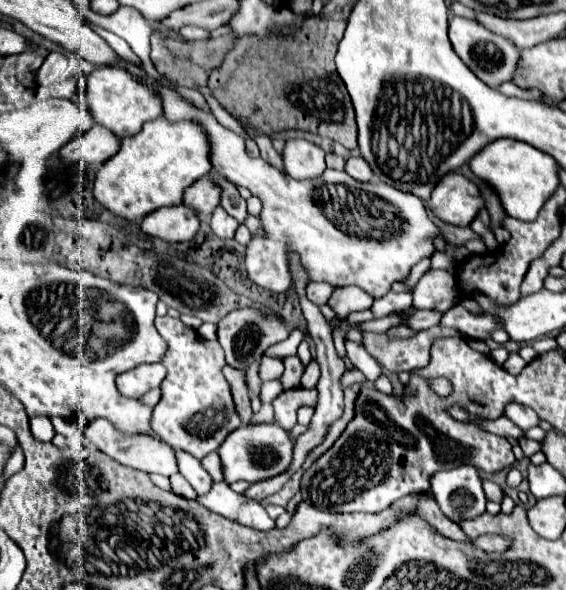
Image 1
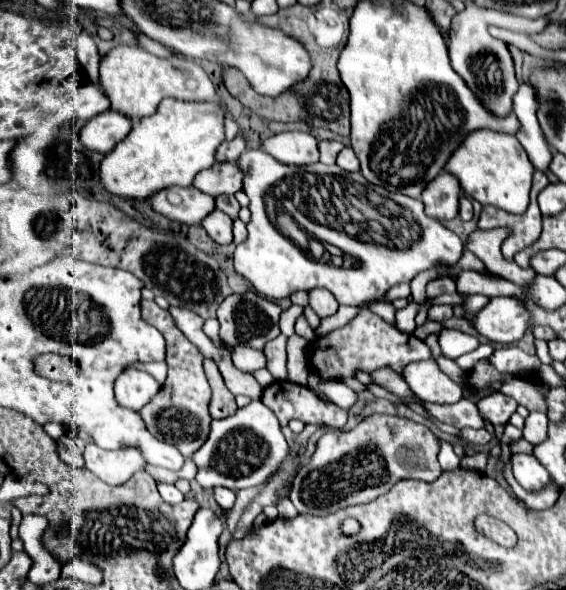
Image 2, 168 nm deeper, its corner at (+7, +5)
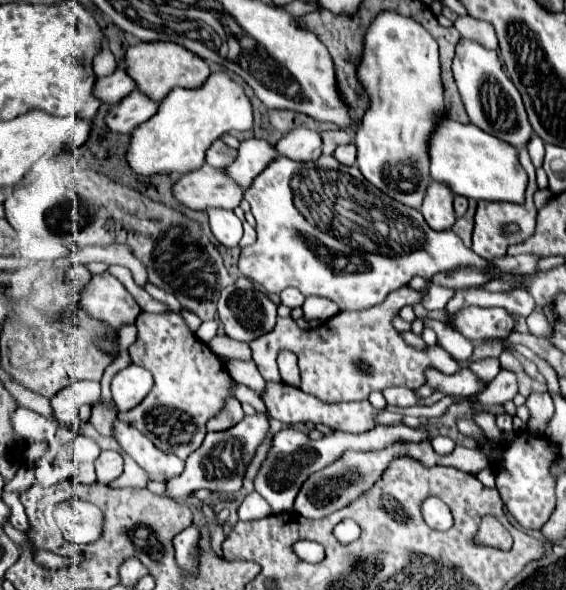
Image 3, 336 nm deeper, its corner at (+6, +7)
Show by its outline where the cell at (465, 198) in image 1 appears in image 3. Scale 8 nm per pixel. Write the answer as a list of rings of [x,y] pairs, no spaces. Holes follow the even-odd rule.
[[[431,183],[423,205],[421,205],[421,215],[425,217],[427,225],[435,231],[445,231],[451,229],[455,223],[455,211],[453,211],[453,191],[441,183]]]

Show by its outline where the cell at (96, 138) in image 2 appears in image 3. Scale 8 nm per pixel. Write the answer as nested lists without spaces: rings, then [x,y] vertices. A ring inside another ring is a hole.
[[[135,89],[133,93],[129,93],[129,97],[121,101],[119,107],[111,109],[111,113],[107,115],[107,125],[115,133],[131,135],[137,125],[149,121],[157,113],[157,107],[157,101]]]

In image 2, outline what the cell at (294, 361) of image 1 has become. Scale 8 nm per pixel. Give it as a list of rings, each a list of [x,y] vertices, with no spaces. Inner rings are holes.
[[[298,335],[288,337],[288,345],[286,345],[286,349],[288,349],[288,379],[298,385],[306,385],[306,377],[308,377],[306,347],[308,347],[306,339],[302,339]]]

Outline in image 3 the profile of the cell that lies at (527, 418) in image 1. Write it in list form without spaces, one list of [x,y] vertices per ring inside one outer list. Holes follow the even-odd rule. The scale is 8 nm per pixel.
[[[501,369],[499,375],[487,385],[487,389],[477,397],[478,404],[486,408],[511,401],[517,395],[517,377],[509,369]]]

